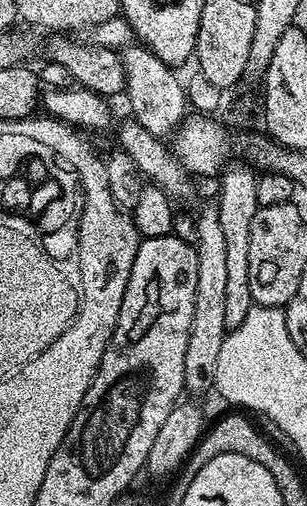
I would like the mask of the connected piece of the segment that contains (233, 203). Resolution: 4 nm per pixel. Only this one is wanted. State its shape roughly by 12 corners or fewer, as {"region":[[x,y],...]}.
{"region":[[226,167],[215,203],[227,245],[226,329],[254,303],[247,258],[258,173]]}

